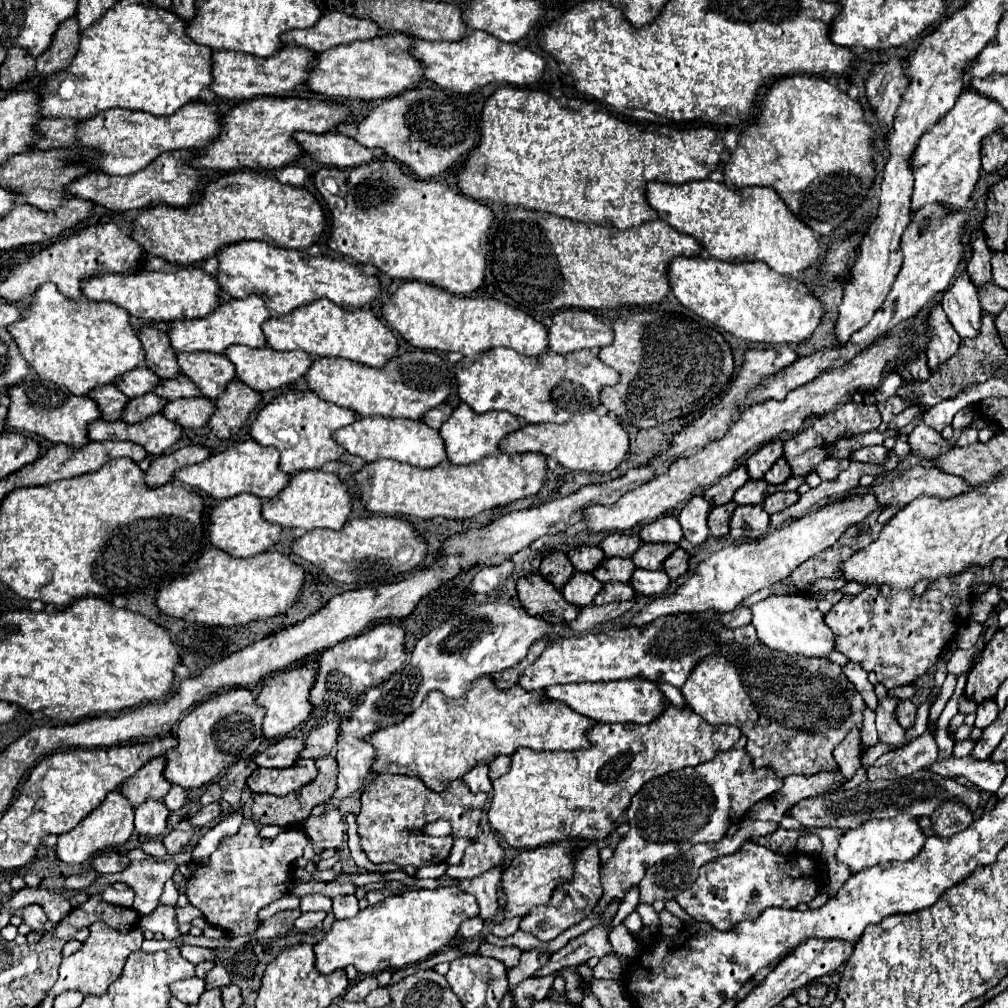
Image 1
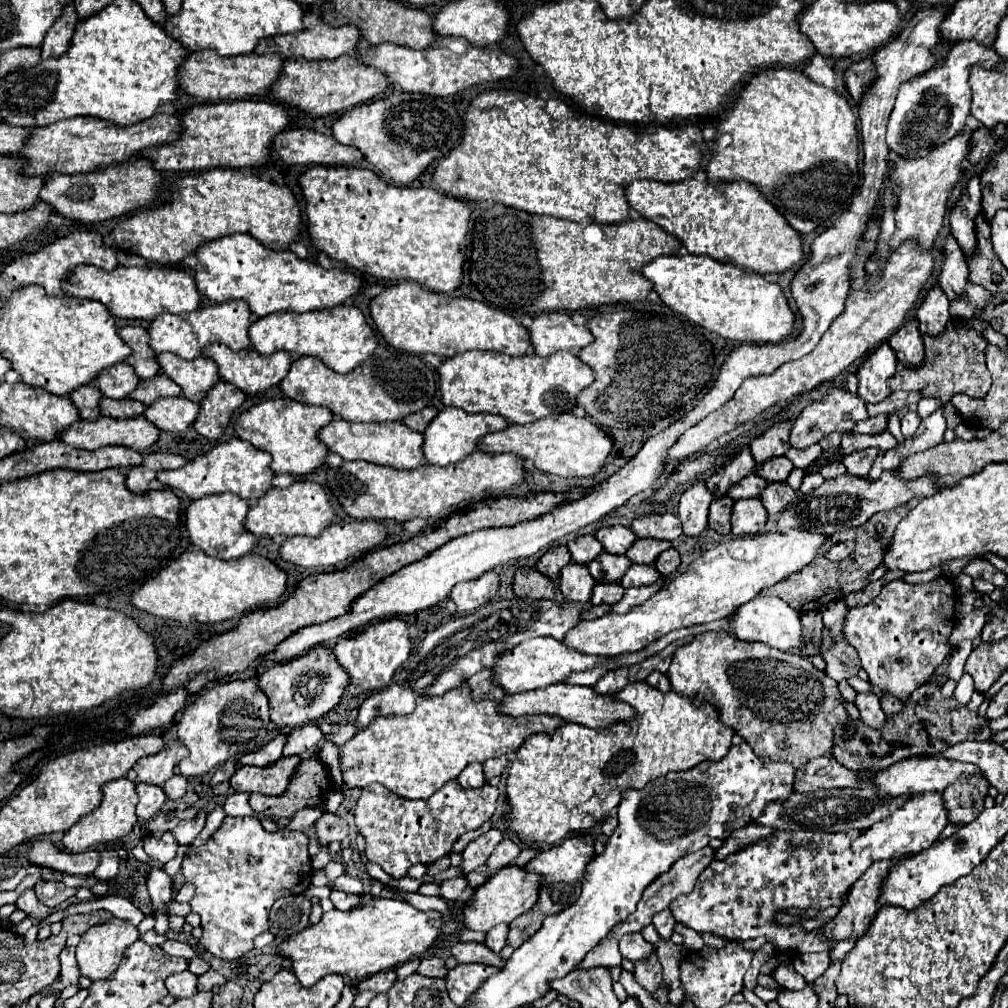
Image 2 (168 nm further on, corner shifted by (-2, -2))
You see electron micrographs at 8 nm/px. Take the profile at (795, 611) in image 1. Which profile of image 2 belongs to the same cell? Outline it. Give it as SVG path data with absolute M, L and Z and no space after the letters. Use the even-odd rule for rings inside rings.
M756 596L750 602L738 606L730 616L730 630L738 640L744 642L762 642L778 650L796 650L796 646L804 646L802 630L800 630L800 612L790 610L786 602L774 596Z

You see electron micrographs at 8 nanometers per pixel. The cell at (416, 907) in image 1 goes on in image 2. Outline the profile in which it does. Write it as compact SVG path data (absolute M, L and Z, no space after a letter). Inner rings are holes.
M372 898L348 912L338 912L336 908L330 912L324 912L318 924L312 924L292 936L288 936L284 942L278 944L278 954L284 958L290 958L290 968L294 970L296 978L302 986L310 988L318 980L322 980L328 974L340 974L348 976L350 980L362 980L370 974L390 970L402 962L408 962L410 958L422 956L440 936L442 928L442 916L438 912L422 912L416 910L406 900L388 900L388 898Z

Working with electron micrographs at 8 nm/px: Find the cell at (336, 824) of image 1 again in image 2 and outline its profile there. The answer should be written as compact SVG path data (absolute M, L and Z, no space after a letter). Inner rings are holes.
M324 812L316 822L316 836L320 842L326 842L326 844L334 840L344 840L348 836L348 824L340 816L332 812Z

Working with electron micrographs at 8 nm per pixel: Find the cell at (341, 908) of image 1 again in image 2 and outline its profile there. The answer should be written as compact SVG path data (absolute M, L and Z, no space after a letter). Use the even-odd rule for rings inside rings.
M332 892L330 900L334 902L334 908L342 910L342 912L348 912L356 904L360 904L360 896L358 894L346 894L346 892Z

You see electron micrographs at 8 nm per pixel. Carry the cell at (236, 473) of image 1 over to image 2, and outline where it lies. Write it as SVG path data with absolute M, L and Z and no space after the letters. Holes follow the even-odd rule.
M232 438L228 442L222 442L214 448L210 448L206 454L192 458L188 464L184 464L178 470L160 470L156 474L156 480L160 480L166 488L184 492L188 498L202 498L208 494L232 492L244 500L258 500L258 498L262 498L262 494L268 488L272 488L270 482L272 482L274 474L270 470L270 462L272 462L272 458L268 458L268 454L262 454L260 450L256 450L250 442Z

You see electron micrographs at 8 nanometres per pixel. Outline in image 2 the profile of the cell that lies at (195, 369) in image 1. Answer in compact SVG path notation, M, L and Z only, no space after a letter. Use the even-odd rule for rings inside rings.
M156 354L160 374L168 376L182 388L182 396L192 402L202 402L206 392L220 380L216 364L210 358L182 360L174 354Z

